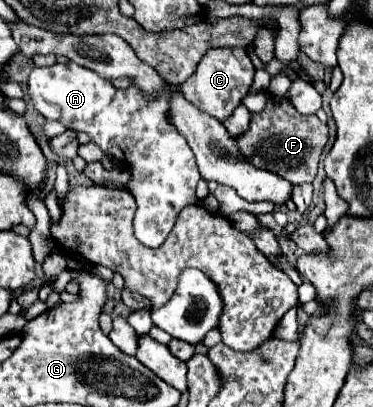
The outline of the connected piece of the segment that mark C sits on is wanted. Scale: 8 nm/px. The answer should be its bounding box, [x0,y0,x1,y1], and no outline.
[181,48,253,120]

